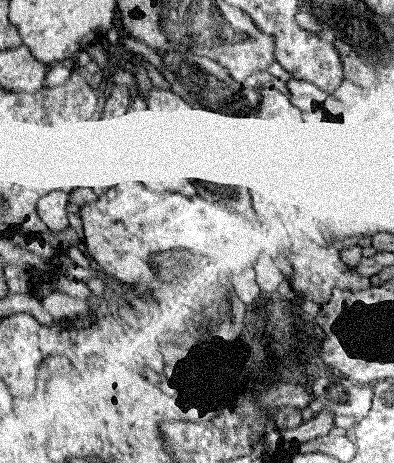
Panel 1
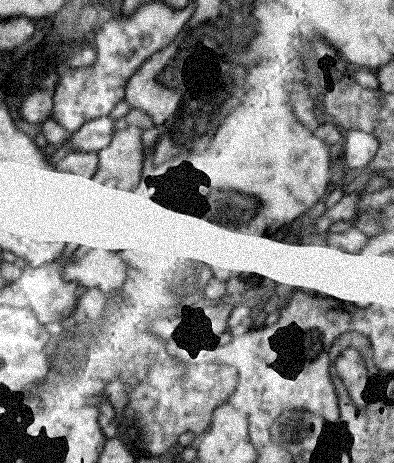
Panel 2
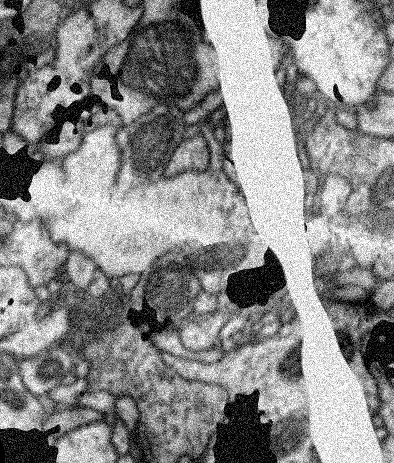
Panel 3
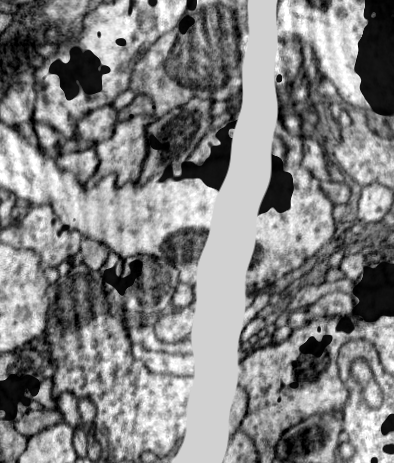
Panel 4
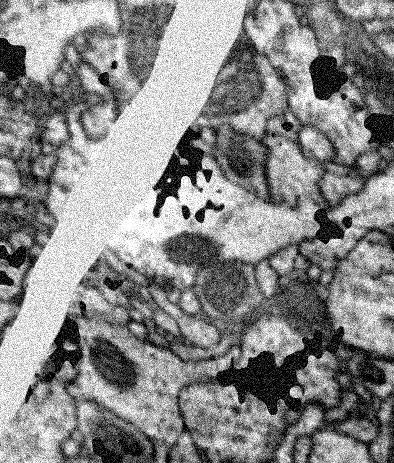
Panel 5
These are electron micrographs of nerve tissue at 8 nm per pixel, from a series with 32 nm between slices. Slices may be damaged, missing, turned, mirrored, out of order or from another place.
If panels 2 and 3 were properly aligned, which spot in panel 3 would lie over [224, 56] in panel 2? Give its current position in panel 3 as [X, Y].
[168, 96]

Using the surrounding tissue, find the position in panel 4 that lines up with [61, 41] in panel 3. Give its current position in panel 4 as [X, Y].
[91, 29]

